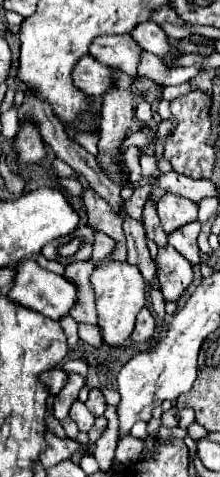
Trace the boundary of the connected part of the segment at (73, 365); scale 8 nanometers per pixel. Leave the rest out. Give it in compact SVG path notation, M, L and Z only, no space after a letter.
M80 359L67 361L62 366L62 369L67 373L70 372L79 373L80 375L83 375L85 379L87 379L87 374L88 374L87 364Z

